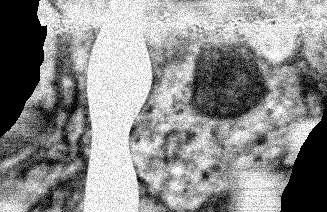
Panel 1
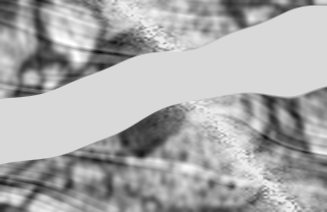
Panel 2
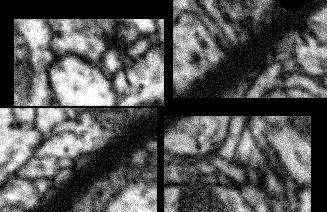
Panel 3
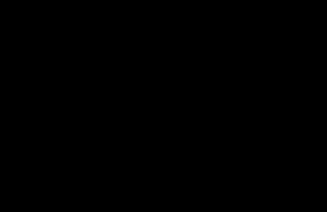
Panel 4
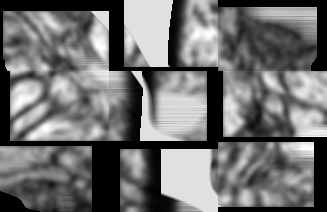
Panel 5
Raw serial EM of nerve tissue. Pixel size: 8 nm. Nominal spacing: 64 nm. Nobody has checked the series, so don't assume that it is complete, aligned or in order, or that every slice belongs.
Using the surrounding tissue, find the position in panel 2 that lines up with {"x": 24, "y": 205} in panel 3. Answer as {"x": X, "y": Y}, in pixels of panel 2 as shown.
{"x": 11, "y": 206}

